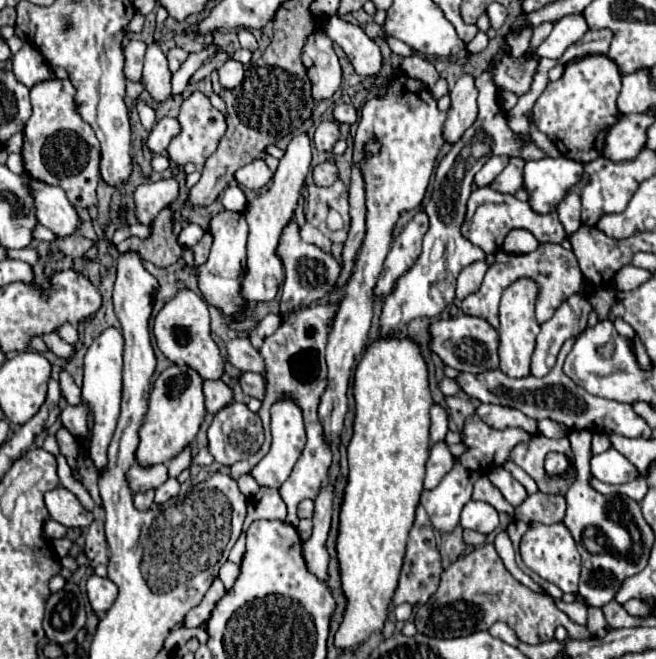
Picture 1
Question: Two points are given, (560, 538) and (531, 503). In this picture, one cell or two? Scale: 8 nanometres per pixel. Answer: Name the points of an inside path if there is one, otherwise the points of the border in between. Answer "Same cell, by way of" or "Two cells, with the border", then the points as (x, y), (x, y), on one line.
Two cells, with the border (529, 524), (535, 522), (542, 522), (546, 525), (551, 525), (563, 521)

